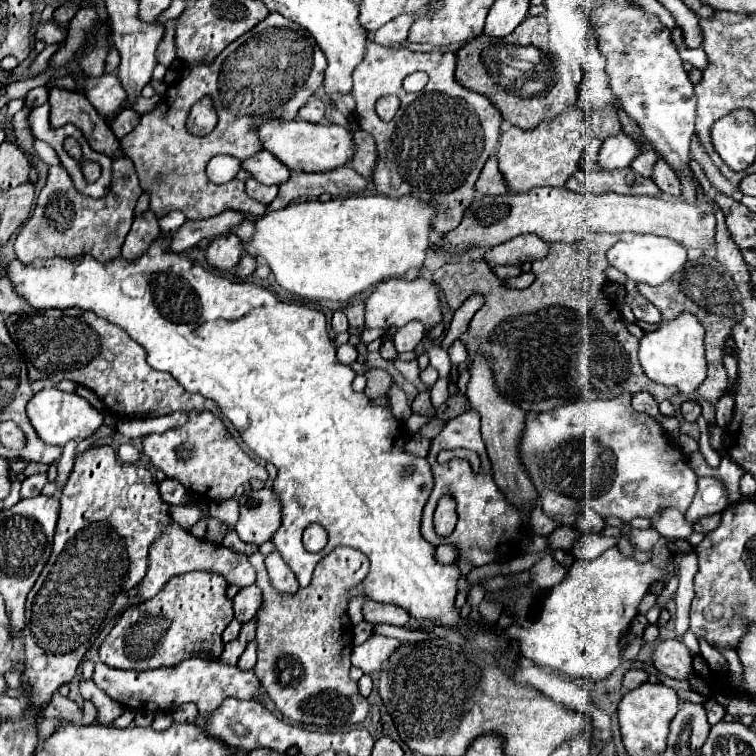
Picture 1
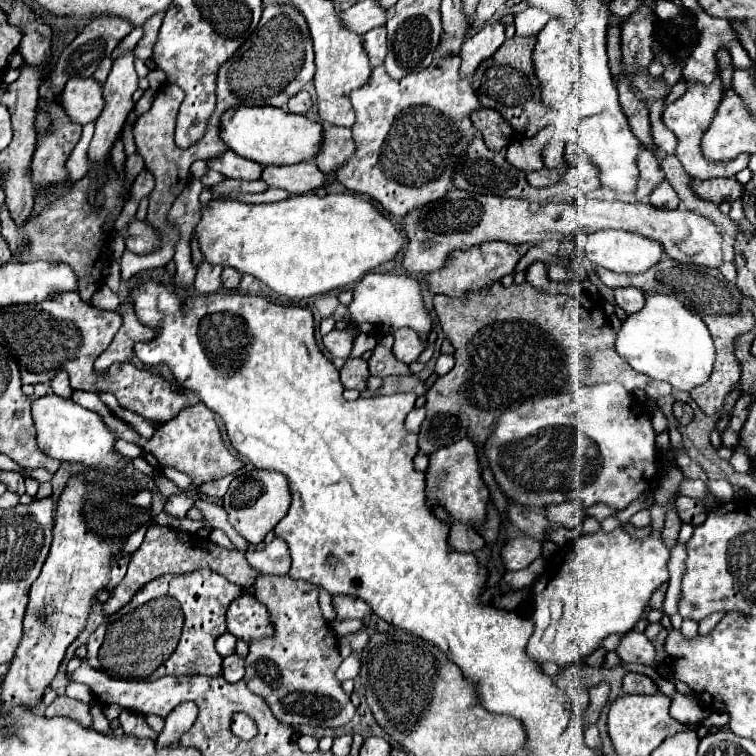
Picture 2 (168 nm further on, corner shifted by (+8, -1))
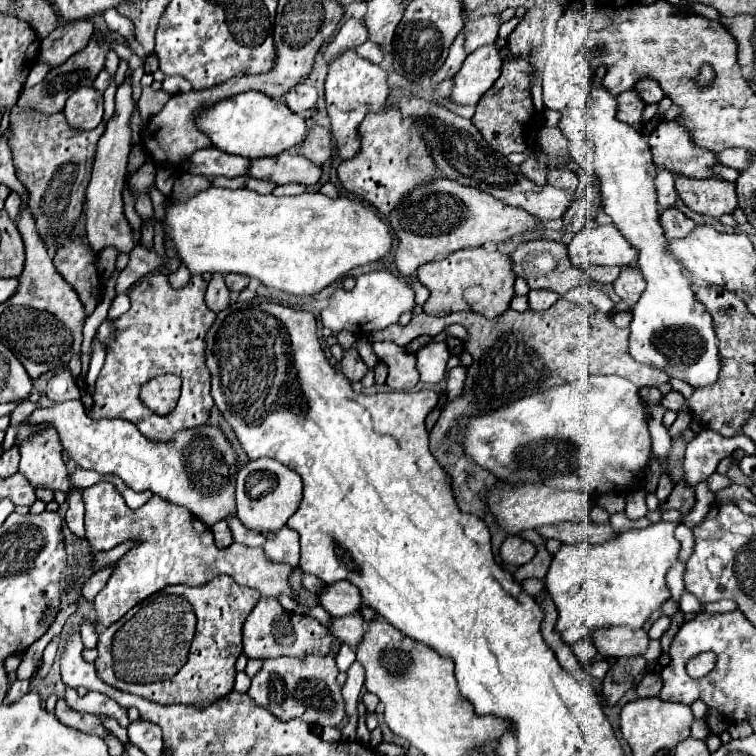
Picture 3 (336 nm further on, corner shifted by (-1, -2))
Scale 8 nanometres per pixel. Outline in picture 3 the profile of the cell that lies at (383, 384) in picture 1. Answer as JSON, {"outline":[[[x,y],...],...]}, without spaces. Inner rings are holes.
{"outline":[[[346,349],[340,365],[342,365],[342,373],[346,375],[348,381],[360,381],[364,377],[364,373],[368,371],[368,367],[364,365],[364,361],[360,359],[356,349]]]}

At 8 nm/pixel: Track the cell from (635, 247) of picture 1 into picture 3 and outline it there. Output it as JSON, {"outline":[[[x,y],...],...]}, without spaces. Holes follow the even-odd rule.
{"outline":[[[588,223],[568,243],[568,255],[576,267],[590,269],[596,265],[636,263],[638,251],[634,251],[634,247],[626,243],[624,235],[612,223]]]}

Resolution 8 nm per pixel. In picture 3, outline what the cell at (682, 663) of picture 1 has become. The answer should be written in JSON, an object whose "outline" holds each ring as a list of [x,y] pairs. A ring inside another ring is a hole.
{"outline":[[[604,627],[588,633],[588,639],[606,657],[636,657],[648,649],[648,635],[644,629],[630,627]]]}

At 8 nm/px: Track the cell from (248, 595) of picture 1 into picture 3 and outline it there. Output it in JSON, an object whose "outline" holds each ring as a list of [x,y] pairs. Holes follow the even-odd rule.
{"outline":[[[262,597],[244,623],[244,655],[248,659],[274,659],[282,655],[302,659],[308,653],[338,655],[340,645],[342,641],[334,637],[318,619],[286,611],[278,599]]]}

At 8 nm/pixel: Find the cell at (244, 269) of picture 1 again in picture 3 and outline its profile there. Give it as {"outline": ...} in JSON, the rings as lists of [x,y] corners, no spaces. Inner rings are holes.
{"outline":[[[226,275],[224,281],[226,281],[228,289],[234,291],[234,293],[240,293],[240,291],[242,291],[244,287],[248,287],[248,283],[250,283],[250,279],[248,279],[246,275]]]}

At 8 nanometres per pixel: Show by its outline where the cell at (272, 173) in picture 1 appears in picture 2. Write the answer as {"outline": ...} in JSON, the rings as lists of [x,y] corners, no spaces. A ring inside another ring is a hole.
{"outline":[[[227,150],[223,156],[209,160],[207,166],[221,172],[227,178],[237,178],[237,180],[259,180],[263,170],[261,164],[251,162],[233,150]]]}

